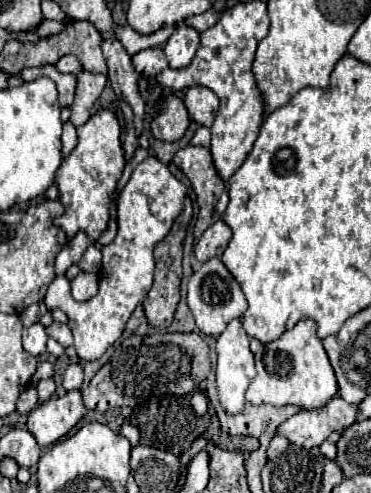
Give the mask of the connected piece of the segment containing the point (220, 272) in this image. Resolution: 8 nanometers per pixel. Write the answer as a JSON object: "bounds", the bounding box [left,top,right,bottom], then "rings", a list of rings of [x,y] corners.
{"bounds":[188,257,248,337],"rings":[[[214,257],[214,259],[202,263],[194,271],[194,275],[190,277],[190,281],[188,281],[188,307],[196,319],[200,333],[218,337],[232,319],[238,319],[244,315],[244,311],[248,309],[248,303],[246,303],[246,297],[238,285],[238,281],[230,275],[226,265],[218,257]]]}

